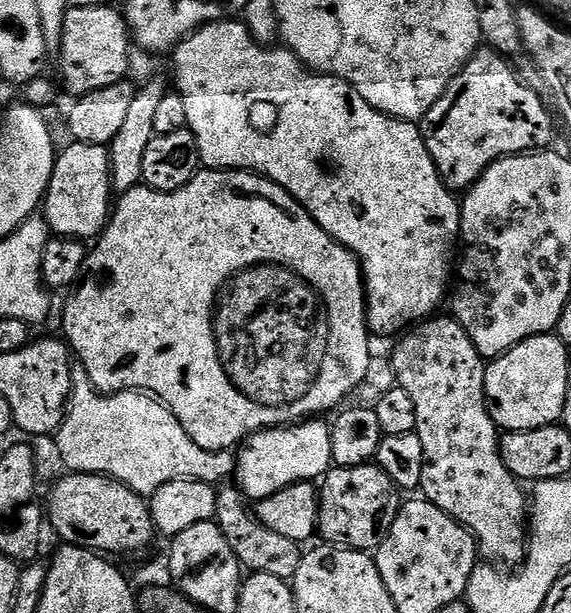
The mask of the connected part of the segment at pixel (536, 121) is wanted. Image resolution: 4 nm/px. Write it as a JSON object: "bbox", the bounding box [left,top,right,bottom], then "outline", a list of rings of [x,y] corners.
{"bbox":[420,46,554,193],"outline":[[[482,46],[447,85],[443,97],[439,97],[439,101],[431,105],[425,118],[420,120],[421,136],[431,153],[431,161],[435,161],[439,177],[454,193],[461,193],[472,187],[498,159],[506,159],[509,155],[524,155],[534,149],[548,148],[552,144],[549,142],[553,139],[554,112],[547,103],[545,108],[544,101],[513,72],[509,63],[512,62],[492,47]]]}

